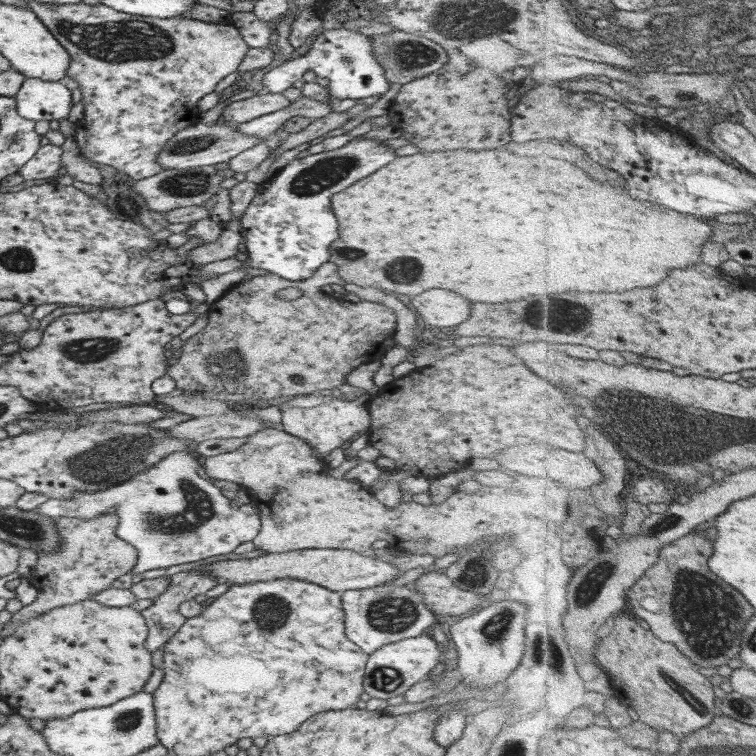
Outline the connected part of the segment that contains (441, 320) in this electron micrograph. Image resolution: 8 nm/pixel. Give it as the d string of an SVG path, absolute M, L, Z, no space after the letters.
M441 288L421 292L413 296L410 303L423 322L429 327L437 328L439 334L449 333L463 320L467 320L471 312L469 300Z

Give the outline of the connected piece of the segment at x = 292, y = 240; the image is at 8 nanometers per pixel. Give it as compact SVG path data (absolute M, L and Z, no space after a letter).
M359 135L337 149L302 158L297 156L268 180L262 181L240 218L247 258L233 271L201 282L199 287L205 294L204 303L211 304L239 283L247 268L261 268L285 280L309 278L329 260L329 244L337 240L337 220L329 206L331 194L345 190L353 182L373 174L377 168L393 160L393 148Z

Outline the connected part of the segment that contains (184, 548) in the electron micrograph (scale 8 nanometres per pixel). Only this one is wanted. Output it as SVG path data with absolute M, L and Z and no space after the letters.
M175 450L130 480L97 492L76 493L73 504L67 500L47 499L37 505L35 511L53 519L71 512L81 519L91 519L99 513L115 513L116 536L133 546L137 555L132 573L226 555L239 544L253 541L260 530L259 511L251 503L231 506L218 487L197 475L200 466L200 458L194 453Z

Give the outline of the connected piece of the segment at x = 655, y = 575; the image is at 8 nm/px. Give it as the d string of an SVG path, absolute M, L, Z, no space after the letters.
M706 530L691 532L665 546L659 552L660 559L626 592L631 610L636 617L649 624L655 636L675 645L685 656L691 658L694 664L703 668L715 668L739 656L745 622L755 614L755 608L745 600L745 596L727 582L725 582L725 610L723 610L723 580L715 576L707 566L713 549L714 541L707 536Z

